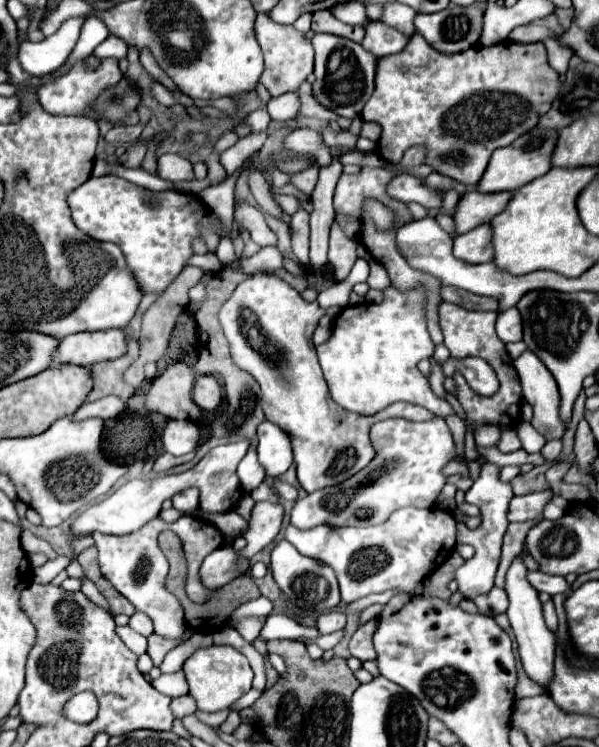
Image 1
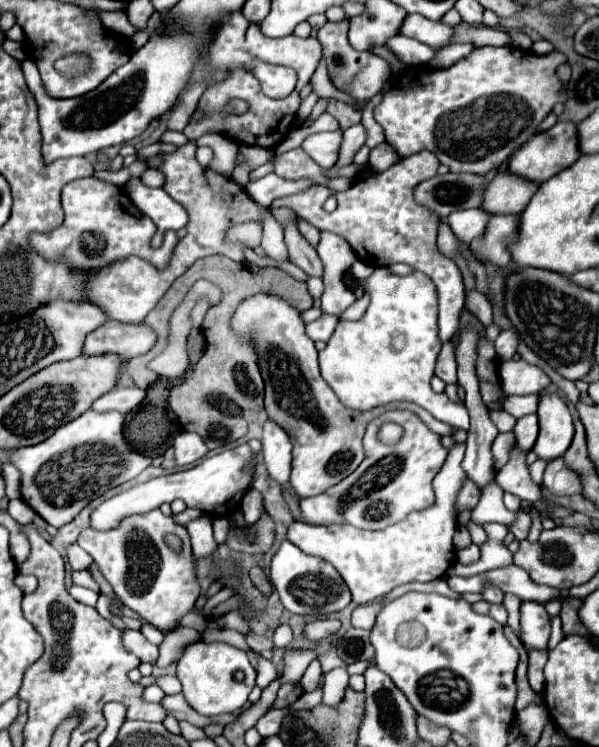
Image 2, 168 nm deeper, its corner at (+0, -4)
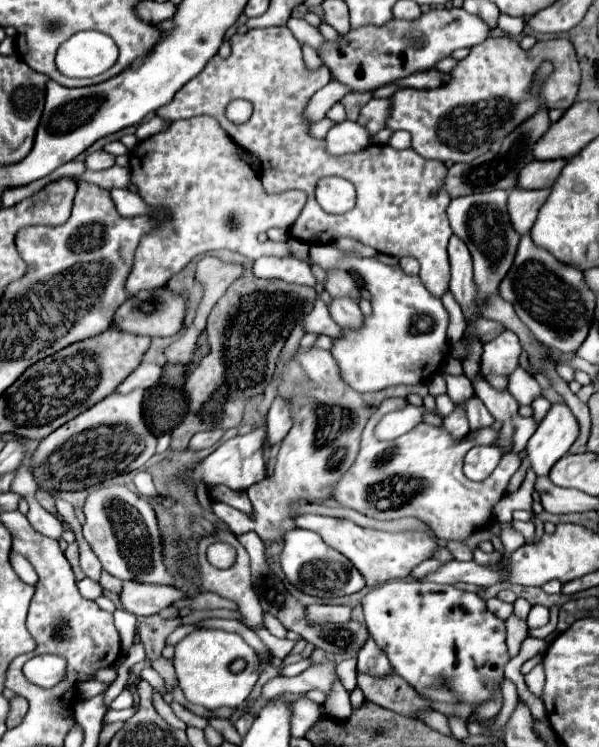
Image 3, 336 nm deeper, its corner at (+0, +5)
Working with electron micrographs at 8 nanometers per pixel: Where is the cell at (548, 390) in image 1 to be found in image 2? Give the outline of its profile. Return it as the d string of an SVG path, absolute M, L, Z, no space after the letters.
M557 393L543 395L539 401L539 437L533 453L543 461L563 457L573 439L573 421L565 401Z

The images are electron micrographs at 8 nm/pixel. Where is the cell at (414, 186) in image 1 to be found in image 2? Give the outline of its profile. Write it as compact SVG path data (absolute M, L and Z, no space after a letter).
M447 173L427 179L417 185L415 199L423 207L429 207L439 217L447 217L455 209L479 207L483 203L483 191L487 187L485 175L473 173Z

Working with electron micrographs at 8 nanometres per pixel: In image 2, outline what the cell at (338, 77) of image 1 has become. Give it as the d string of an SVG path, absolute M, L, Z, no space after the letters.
M343 19L343 21L337 21L337 23L331 23L327 21L319 31L317 31L317 39L321 41L321 45L325 47L325 57L327 57L327 69L331 71L333 75L333 85L341 91L347 91L351 93L359 105L355 105L355 109L363 109L365 103L375 97L377 93L383 91L387 79L391 77L391 69L387 65L387 61L383 61L381 57L369 53L369 51L357 51L349 45L347 41L347 29L349 29L349 21Z

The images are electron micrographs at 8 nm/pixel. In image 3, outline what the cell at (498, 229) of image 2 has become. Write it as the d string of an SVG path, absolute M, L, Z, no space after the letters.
M511 188L509 200L507 200L507 214L509 214L511 226L515 228L515 232L519 232L519 236L525 236L531 230L537 218L537 210L545 202L547 194L549 190Z

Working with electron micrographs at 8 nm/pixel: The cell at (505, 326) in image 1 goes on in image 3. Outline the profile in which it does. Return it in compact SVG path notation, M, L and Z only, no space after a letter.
M505 330L499 334L495 340L487 342L483 346L483 356L481 356L481 374L505 374L509 376L517 368L517 360L521 354L521 342L515 336L515 332Z

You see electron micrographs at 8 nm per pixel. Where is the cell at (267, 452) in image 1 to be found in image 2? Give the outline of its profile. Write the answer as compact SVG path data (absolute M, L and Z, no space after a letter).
M271 419L263 425L263 457L269 475L279 483L285 485L289 481L291 471L291 441L283 427L273 423Z

